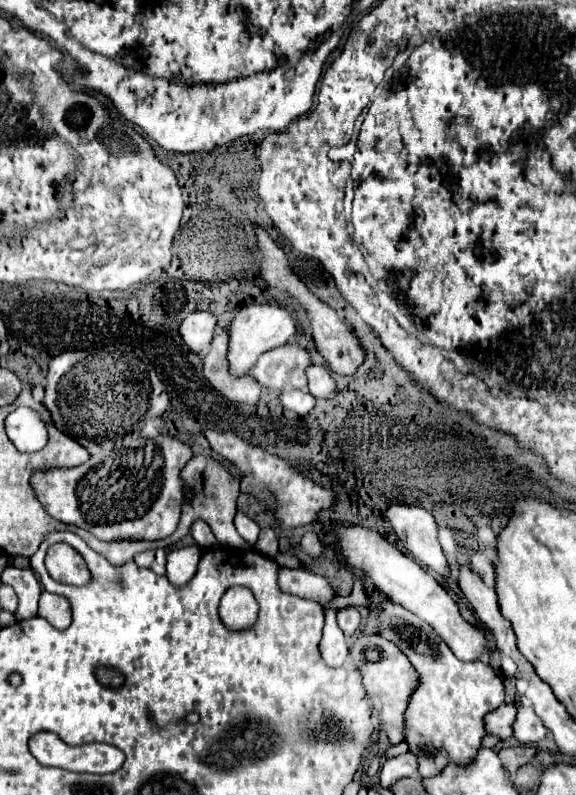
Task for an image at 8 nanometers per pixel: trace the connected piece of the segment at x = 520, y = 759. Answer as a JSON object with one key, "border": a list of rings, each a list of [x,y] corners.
{"border":[[[515,746],[515,748],[503,748],[499,750],[499,758],[509,774],[515,774],[523,764],[531,762],[535,756],[535,746]]]}

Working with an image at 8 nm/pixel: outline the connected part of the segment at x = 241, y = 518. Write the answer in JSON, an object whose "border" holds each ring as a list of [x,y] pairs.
{"border":[[[237,512],[235,514],[235,528],[237,528],[237,532],[251,544],[251,546],[255,546],[255,542],[257,542],[257,536],[259,536],[259,526],[257,526],[257,522],[253,522],[247,514],[243,514],[243,512]]]}

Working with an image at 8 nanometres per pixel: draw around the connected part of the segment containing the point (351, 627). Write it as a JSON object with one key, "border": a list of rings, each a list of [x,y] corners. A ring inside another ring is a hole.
{"border":[[[349,606],[349,608],[339,610],[339,612],[337,612],[337,624],[339,624],[339,628],[343,630],[345,638],[355,636],[355,634],[357,634],[357,628],[359,628],[359,624],[361,624],[361,616],[359,616],[357,608]]]}

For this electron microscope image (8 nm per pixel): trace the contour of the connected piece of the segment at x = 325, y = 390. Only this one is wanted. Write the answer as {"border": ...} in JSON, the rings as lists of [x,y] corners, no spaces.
{"border":[[[313,364],[307,368],[307,374],[309,374],[309,392],[315,398],[331,400],[337,394],[337,382],[335,382],[331,370],[327,370],[325,366]]]}

